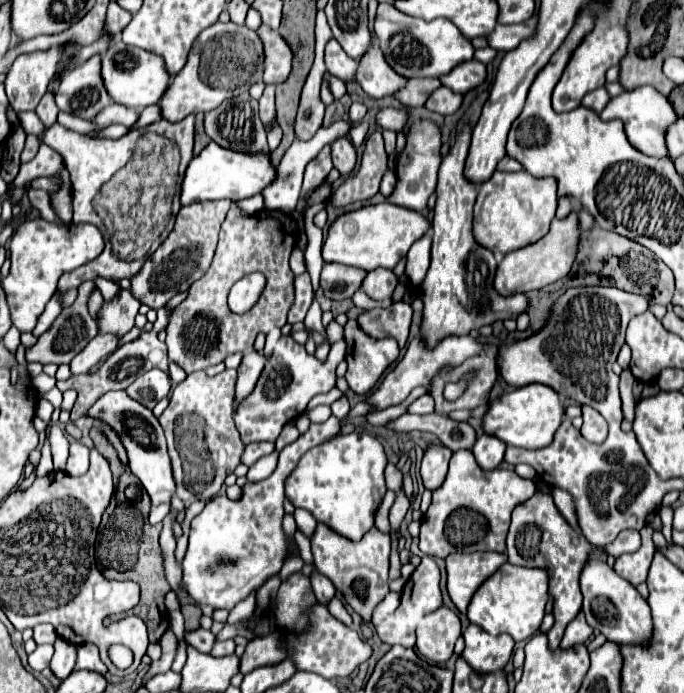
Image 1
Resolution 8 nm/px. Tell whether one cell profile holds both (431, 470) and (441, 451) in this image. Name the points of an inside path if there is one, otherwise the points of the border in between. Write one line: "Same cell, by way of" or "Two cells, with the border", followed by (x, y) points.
Same cell, by way of (435, 460)

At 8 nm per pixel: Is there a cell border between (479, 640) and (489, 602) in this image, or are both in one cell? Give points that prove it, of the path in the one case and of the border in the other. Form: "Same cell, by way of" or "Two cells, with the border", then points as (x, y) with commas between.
Two cells, with the border (471, 623), (480, 626), (480, 628), (484, 630), (484, 632), (487, 632), (492, 636), (499, 636), (502, 634), (510, 635), (515, 640), (515, 643)

